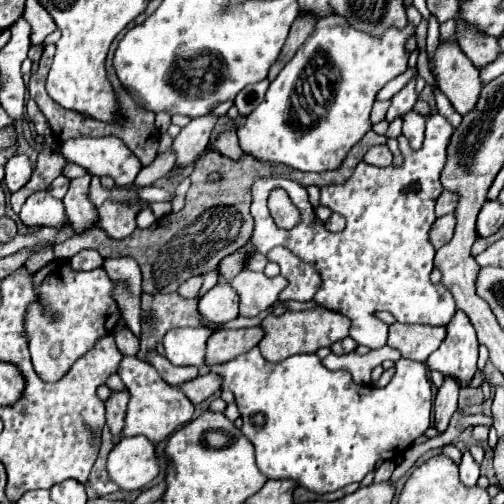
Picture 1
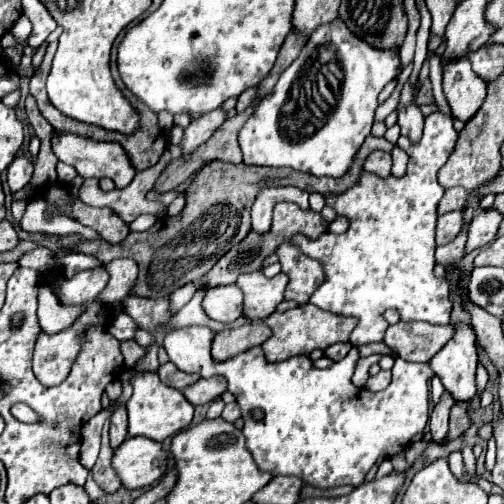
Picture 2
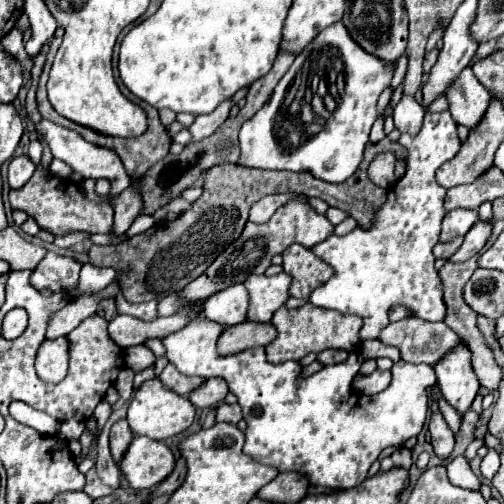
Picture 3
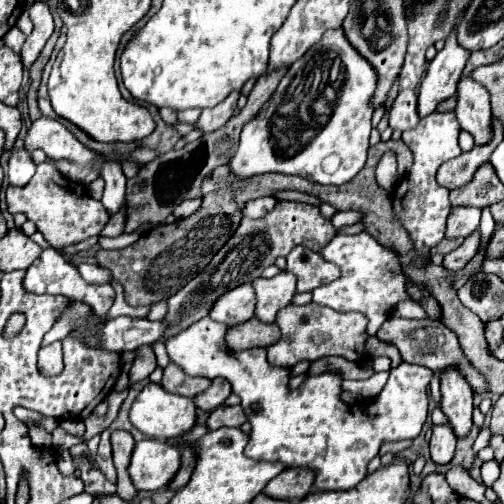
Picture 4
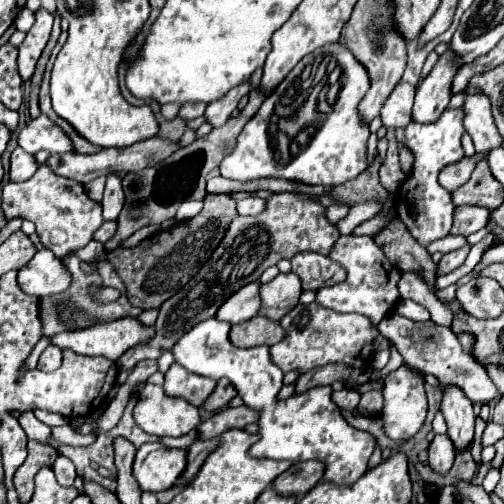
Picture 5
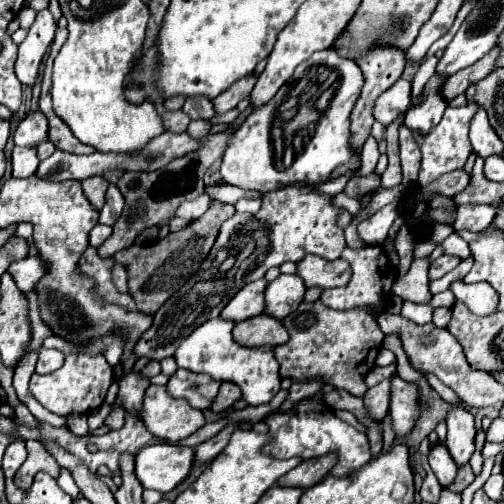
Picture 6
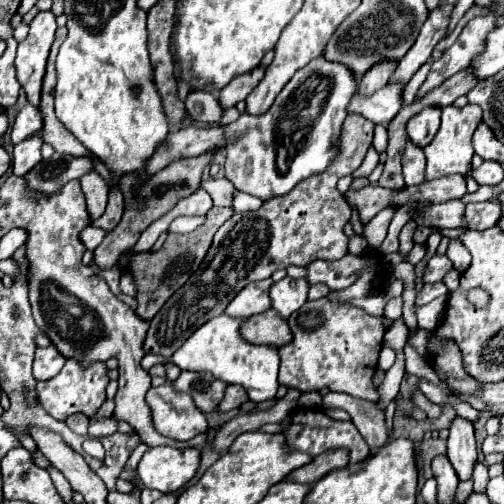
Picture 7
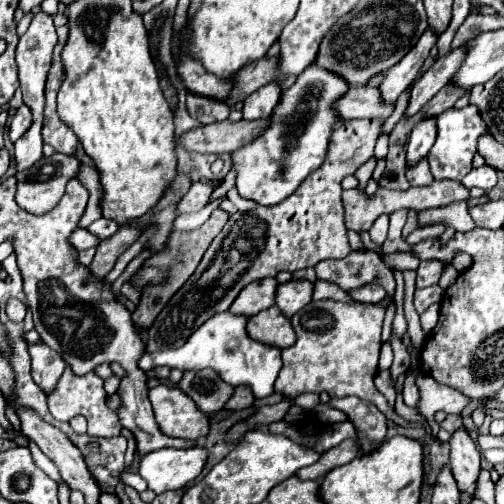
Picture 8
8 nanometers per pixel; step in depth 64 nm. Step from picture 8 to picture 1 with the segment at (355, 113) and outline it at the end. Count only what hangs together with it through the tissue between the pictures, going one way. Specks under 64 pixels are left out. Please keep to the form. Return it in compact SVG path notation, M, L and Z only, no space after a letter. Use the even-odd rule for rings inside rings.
M416 112L404 114L402 134L408 138L412 150L420 150L422 148L422 144L424 144L424 130L426 130L426 118L424 116L420 116Z

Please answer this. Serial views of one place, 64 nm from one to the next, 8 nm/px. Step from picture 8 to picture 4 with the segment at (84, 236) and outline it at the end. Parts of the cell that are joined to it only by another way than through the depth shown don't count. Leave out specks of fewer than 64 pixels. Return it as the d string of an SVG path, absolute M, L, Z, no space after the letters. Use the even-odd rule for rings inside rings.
M126 204L110 218L110 224L102 230L104 236L120 236L120 234L124 234L124 208L126 208Z

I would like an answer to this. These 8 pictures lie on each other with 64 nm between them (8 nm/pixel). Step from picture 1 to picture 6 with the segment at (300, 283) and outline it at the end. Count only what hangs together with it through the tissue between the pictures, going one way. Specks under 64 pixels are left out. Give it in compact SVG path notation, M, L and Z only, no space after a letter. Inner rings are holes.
M304 256L300 264L296 264L298 276L304 280L306 288L336 288L348 284L350 266L344 260L324 260L320 256Z

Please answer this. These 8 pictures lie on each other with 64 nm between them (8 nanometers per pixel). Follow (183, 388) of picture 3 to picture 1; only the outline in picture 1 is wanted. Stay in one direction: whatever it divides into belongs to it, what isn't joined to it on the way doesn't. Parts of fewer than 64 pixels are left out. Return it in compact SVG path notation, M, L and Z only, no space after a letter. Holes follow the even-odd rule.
M150 350L146 354L146 360L148 360L148 364L152 364L160 372L162 380L168 382L170 386L178 386L178 384L198 376L198 368L196 366L174 366L164 356L160 356L158 350Z

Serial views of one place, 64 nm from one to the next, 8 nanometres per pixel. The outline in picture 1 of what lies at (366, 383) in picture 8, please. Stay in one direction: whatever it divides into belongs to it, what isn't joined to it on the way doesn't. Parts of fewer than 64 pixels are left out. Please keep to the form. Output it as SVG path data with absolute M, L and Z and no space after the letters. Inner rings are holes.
M314 308L304 312L290 312L286 310L282 316L266 316L262 320L264 338L260 340L258 348L268 362L282 362L292 354L316 354L322 346L332 346L334 342L348 336L350 320L338 312L326 308Z

